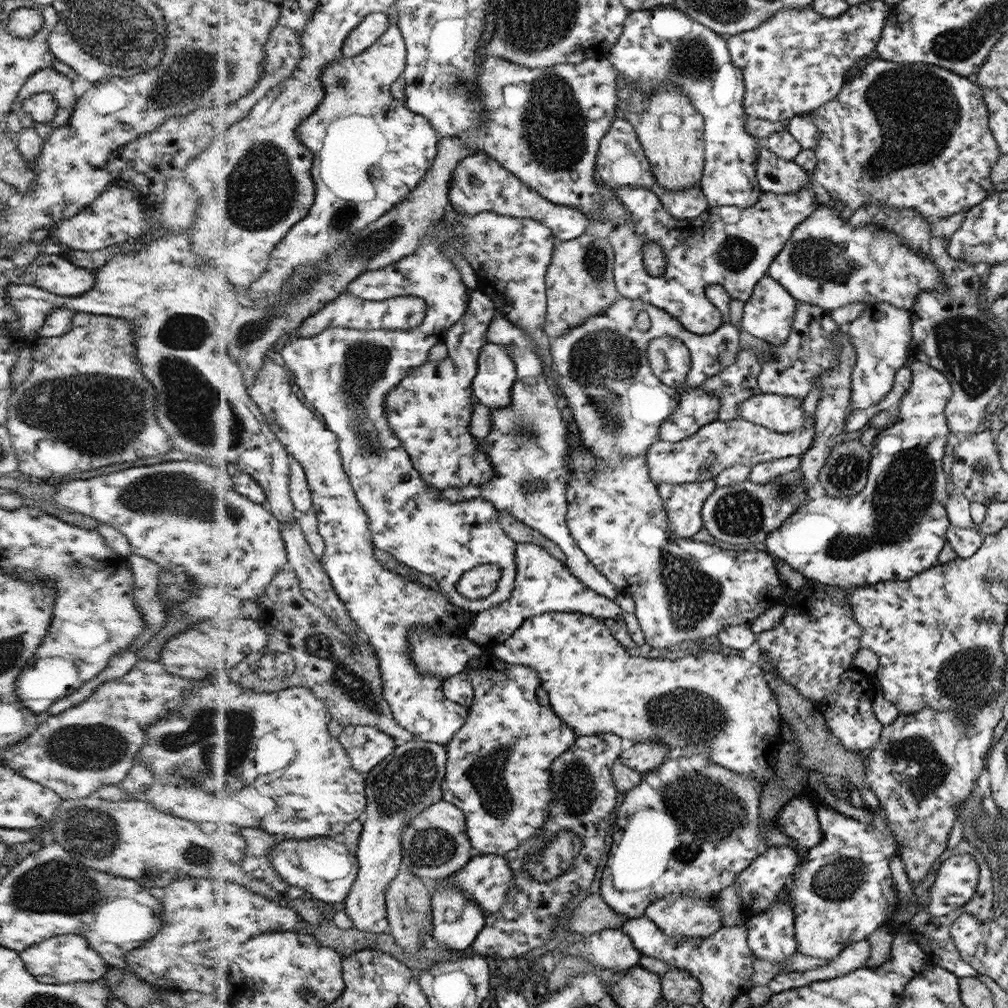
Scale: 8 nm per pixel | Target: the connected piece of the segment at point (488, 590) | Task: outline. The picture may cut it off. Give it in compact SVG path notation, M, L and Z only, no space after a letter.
M480 565L464 574L459 583L459 591L470 599L482 599L490 596L500 581L500 567L494 565Z

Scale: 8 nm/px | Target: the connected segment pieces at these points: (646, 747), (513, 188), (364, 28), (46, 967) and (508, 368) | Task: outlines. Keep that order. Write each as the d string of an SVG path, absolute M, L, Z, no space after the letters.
M646 741L635 743L632 747L620 753L619 760L624 766L633 768L644 774L662 765L669 753L667 744L663 742Z
M475 152L466 158L459 159L451 182L451 208L460 214L480 214L491 212L512 218L531 218L551 227L558 241L578 238L588 228L590 219L583 210L572 205L551 203L539 191L534 190L521 179L512 176L511 171L504 167L497 159L484 152Z
M386 13L368 15L348 37L347 44L343 48L345 56L355 57L366 53L391 29L391 25Z
M78 933L58 935L19 952L20 958L34 976L54 976L58 983L92 982L104 979L110 966Z
M484 345L479 356L479 374L472 381L472 388L480 403L491 409L511 405L512 388L518 379L511 350L506 345Z

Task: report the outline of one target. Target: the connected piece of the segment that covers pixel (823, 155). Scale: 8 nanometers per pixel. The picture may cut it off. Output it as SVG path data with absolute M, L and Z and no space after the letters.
M874 59L856 74L850 81L846 80L838 97L814 110L811 115L819 126L819 144L815 146L817 163L812 170L811 178L823 186L833 199L844 202L853 211L867 204L886 205L895 209L914 209L924 218L935 220L952 216L957 212L966 212L986 200L992 188L991 169L994 168L998 156L999 146L997 139L992 136L990 127L990 110L983 96L983 89L971 81L970 77L956 74L947 67L934 66L933 64L902 64L891 60Z

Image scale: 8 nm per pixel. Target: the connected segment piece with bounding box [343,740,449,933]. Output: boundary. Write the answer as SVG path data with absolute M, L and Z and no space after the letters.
M424 740L410 741L398 746L394 754L366 775L370 804L362 842L356 853L361 871L351 896L343 905L356 928L373 933L392 932L387 892L406 866L404 834L420 814L428 811L428 806L445 800L443 785L447 780L448 761L447 745Z

